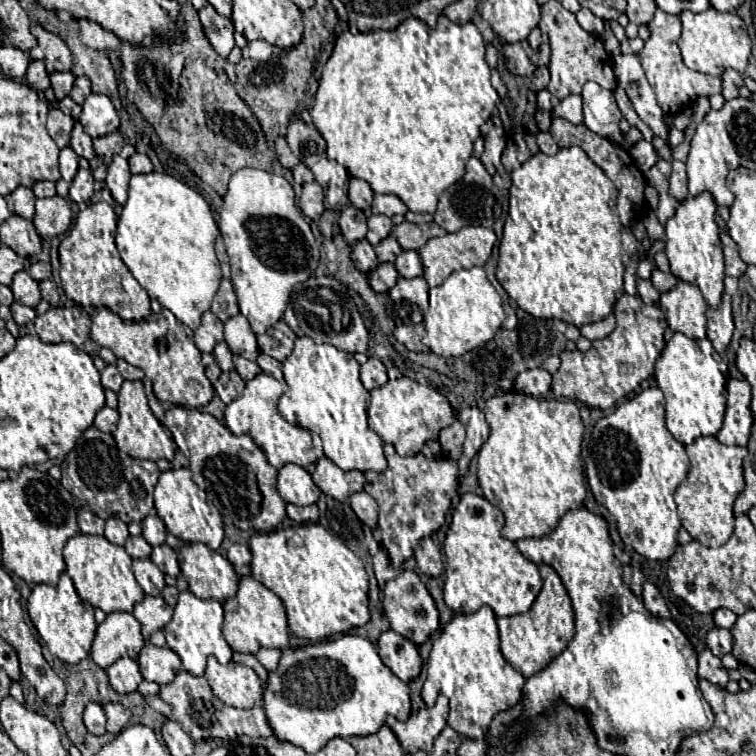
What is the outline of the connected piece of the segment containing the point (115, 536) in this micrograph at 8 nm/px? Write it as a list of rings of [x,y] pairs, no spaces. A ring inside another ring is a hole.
[[[117,517],[107,519],[107,523],[105,523],[105,537],[107,537],[113,545],[123,545],[123,543],[127,541],[127,537],[129,537],[127,525],[125,525],[121,519],[117,519]]]

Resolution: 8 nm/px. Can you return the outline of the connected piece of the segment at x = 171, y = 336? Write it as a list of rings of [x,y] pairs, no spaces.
[[[103,307],[93,317],[91,339],[101,347],[111,349],[117,355],[117,359],[125,359],[127,363],[139,367],[153,381],[155,397],[161,403],[205,407],[215,395],[213,385],[205,377],[201,351],[193,343],[193,331],[181,321],[177,321],[175,315],[167,309],[151,313],[143,321],[125,321],[117,313]]]

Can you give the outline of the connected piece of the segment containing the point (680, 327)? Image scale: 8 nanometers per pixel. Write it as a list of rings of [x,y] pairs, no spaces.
[[[679,281],[673,291],[661,295],[661,309],[665,311],[667,323],[673,331],[679,331],[689,339],[707,337],[707,303],[697,285]]]

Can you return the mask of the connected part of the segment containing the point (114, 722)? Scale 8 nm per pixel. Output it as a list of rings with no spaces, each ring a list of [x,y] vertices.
[[[107,703],[105,713],[107,713],[107,731],[111,731],[113,735],[117,735],[117,731],[121,731],[121,727],[125,727],[131,721],[129,707],[121,703]]]

